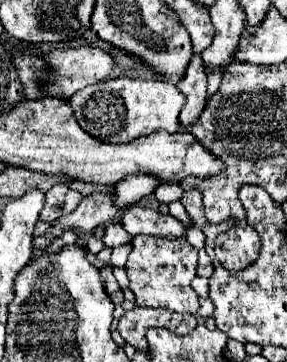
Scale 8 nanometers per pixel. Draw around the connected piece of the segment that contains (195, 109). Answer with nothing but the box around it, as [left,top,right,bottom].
[176,54,206,130]

